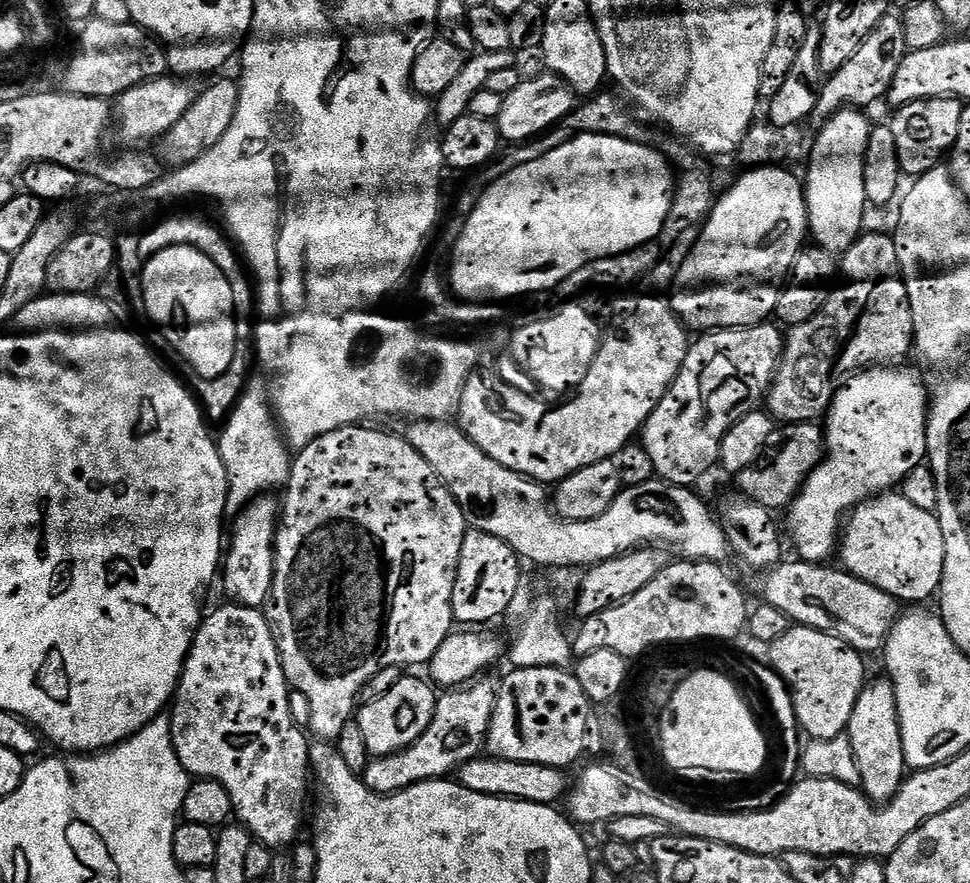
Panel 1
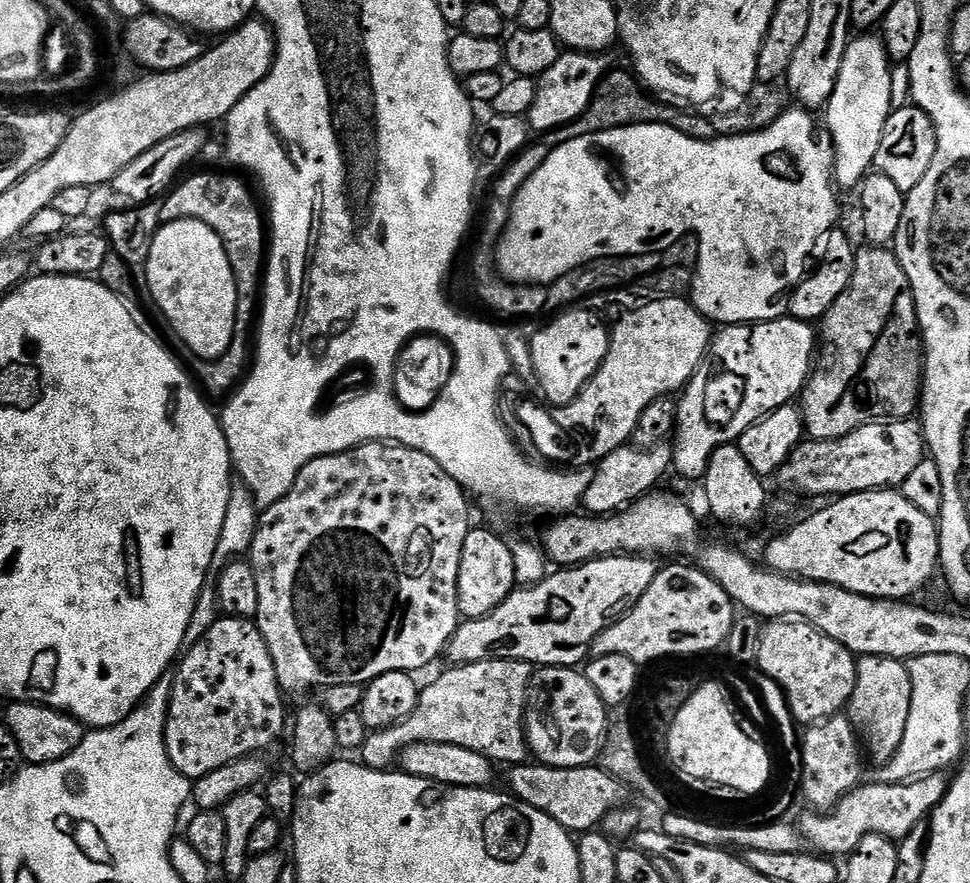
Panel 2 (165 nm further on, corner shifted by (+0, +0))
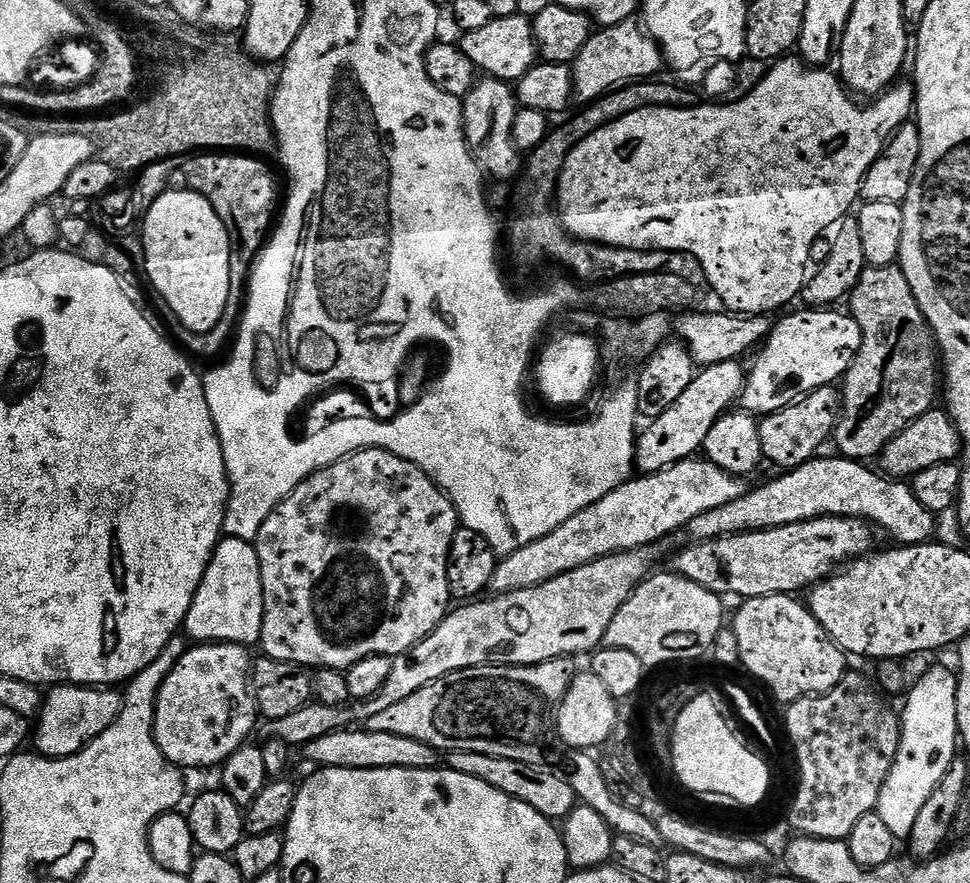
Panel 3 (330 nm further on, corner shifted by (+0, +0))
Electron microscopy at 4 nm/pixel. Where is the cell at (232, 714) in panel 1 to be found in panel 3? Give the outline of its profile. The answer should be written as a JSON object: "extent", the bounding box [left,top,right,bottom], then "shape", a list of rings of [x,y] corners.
{"extent":[154,644,258,770],"shape":[[[202,644],[189,647],[178,658],[178,666],[170,670],[166,682],[156,699],[154,736],[160,753],[181,770],[188,768],[212,768],[223,765],[243,744],[249,743],[258,721],[256,698],[250,687],[249,649],[242,644]]]}

